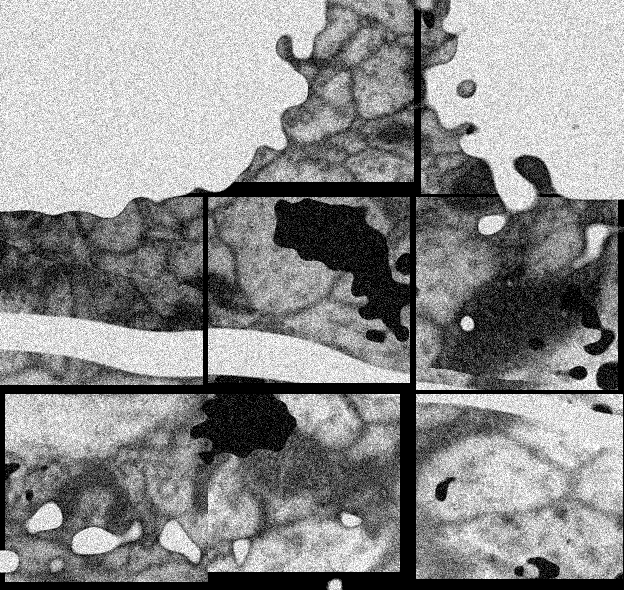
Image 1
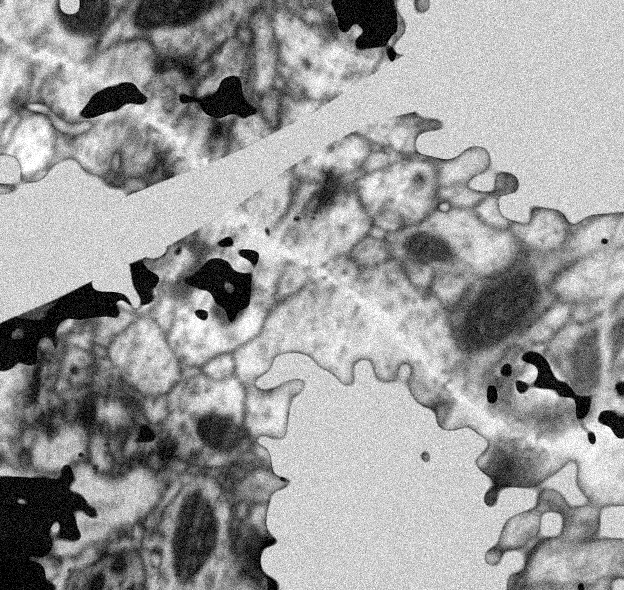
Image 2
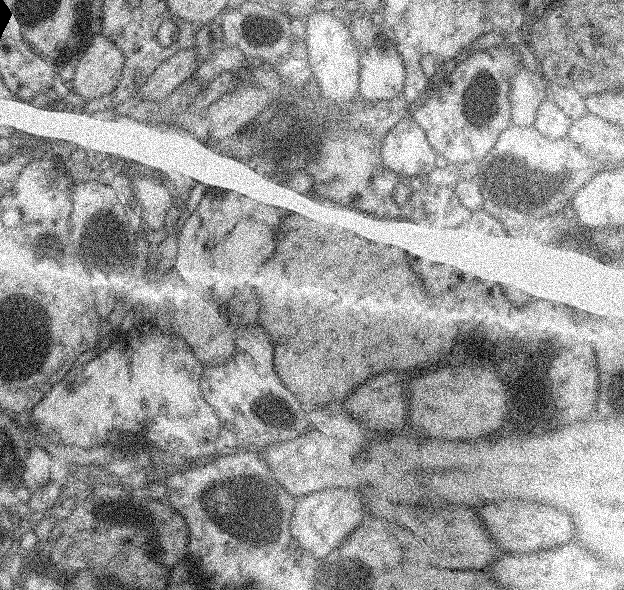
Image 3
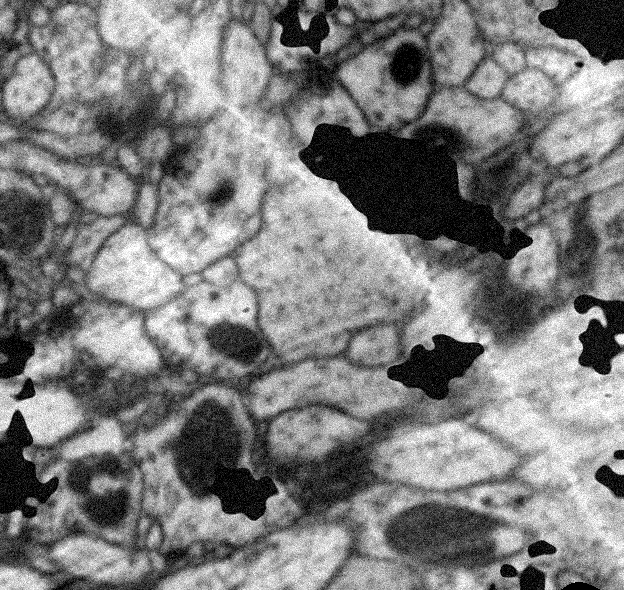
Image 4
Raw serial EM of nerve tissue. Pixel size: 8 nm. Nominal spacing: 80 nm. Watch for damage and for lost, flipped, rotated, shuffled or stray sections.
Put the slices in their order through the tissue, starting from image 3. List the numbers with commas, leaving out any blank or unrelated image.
3, 4, 2, 1

